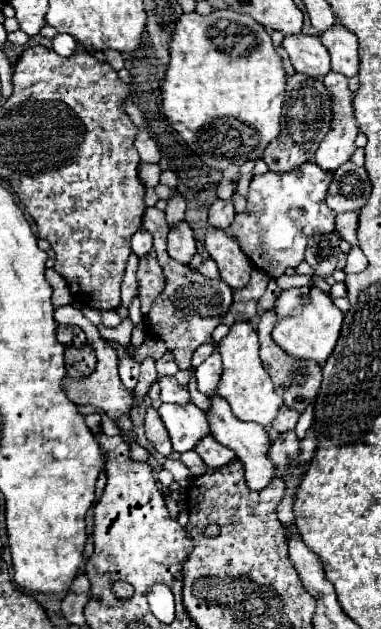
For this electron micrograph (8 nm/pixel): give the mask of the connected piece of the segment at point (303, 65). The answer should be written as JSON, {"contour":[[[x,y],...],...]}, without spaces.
{"contour":[[[292,34],[282,42],[296,72],[324,78],[330,72],[330,56],[318,36]]]}

